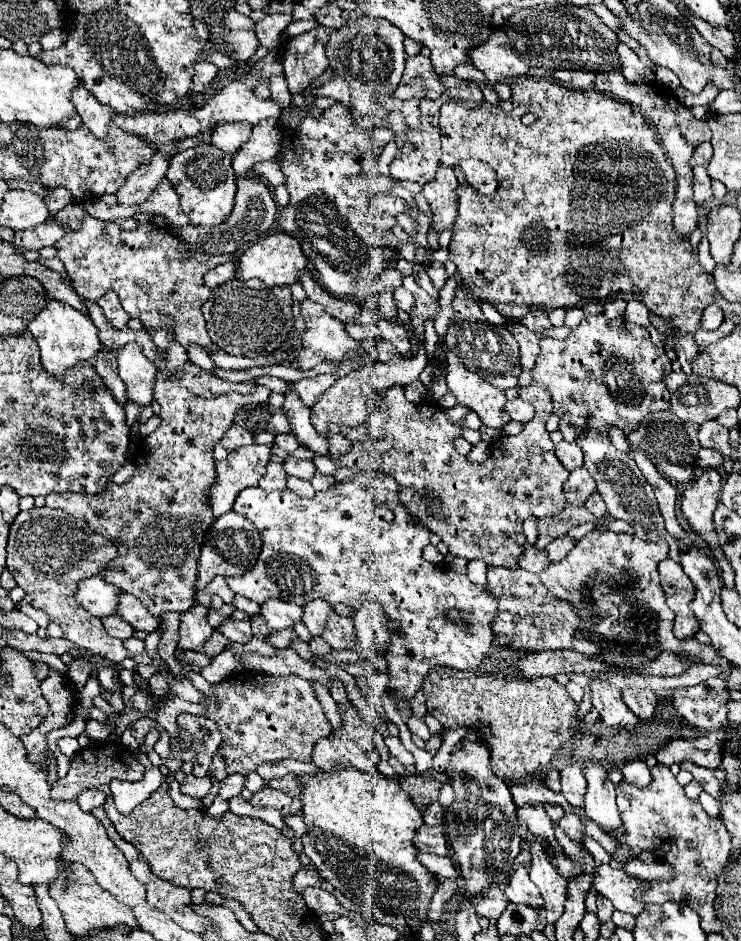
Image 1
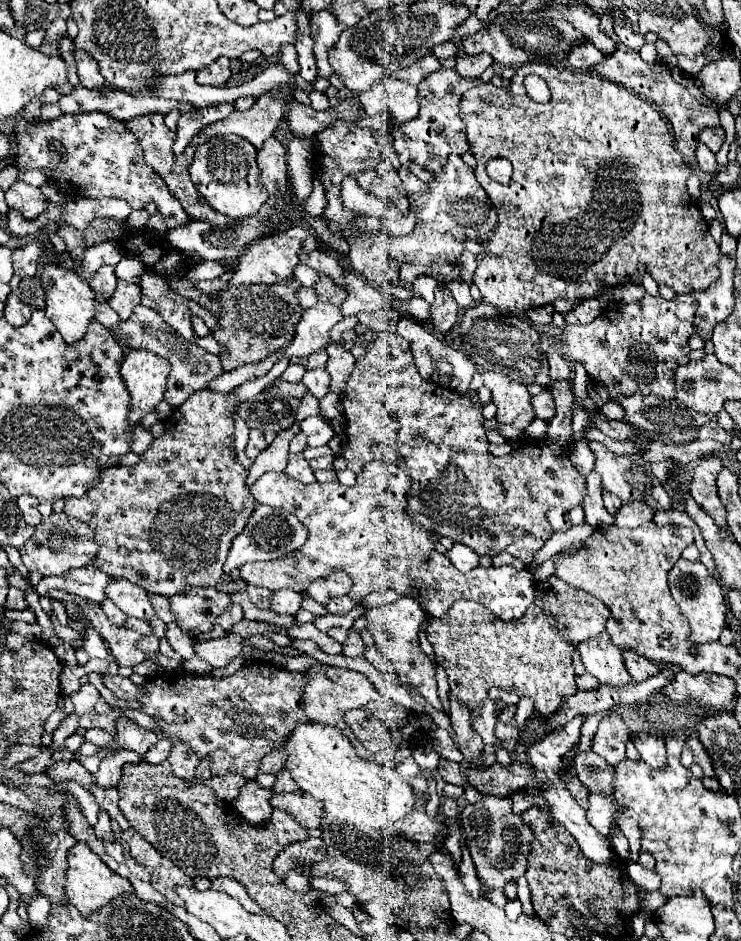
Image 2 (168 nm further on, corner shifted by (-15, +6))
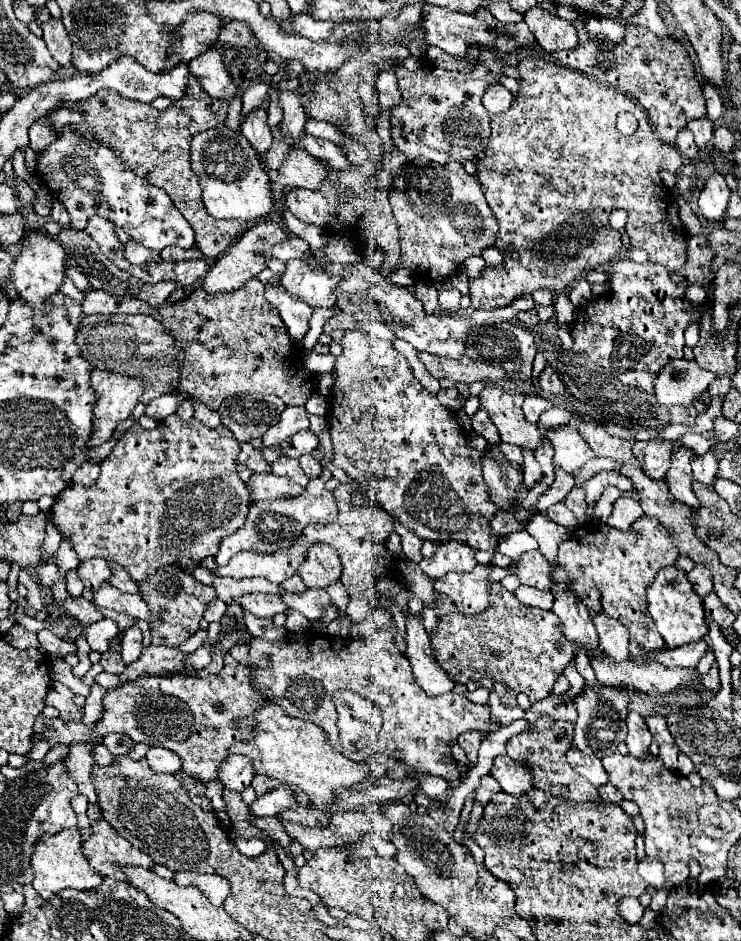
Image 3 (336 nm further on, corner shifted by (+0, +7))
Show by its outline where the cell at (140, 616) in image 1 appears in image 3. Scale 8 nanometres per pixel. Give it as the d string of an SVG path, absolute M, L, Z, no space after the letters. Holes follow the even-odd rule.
M95 557L93 561L85 561L85 565L77 567L79 579L83 581L83 585L91 591L97 591L103 583L111 581L111 567L107 561Z

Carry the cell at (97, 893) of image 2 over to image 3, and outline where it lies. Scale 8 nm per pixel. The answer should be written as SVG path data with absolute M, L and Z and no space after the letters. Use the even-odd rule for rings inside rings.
M77 795L73 799L73 807L78 816L78 827L75 829L65 829L57 835L41 835L41 839L35 845L33 851L33 869L35 869L35 879L33 879L33 889L43 897L51 899L57 895L61 889L77 889L77 891L93 891L101 885L103 877L89 865L87 857L81 851L81 835L77 829L90 827L87 816L88 800L85 795Z

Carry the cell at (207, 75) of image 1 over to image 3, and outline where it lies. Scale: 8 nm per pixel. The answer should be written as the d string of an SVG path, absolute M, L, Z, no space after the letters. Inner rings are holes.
M209 49L203 55L195 57L189 63L189 69L191 69L191 75L199 81L201 89L205 93L209 93L209 97L213 97L213 99L231 99L231 97L235 97L237 85L233 83L233 79L225 71L219 51Z

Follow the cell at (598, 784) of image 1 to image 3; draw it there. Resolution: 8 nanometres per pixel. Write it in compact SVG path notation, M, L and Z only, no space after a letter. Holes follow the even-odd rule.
M589 681L585 683L585 691L575 697L575 707L577 707L577 723L575 723L575 735L573 735L573 745L585 753L585 755L609 755L617 751L617 745L625 741L627 737L627 727L625 727L625 717L627 717L627 693L621 687L611 687L603 685L601 681Z

